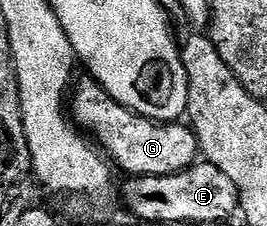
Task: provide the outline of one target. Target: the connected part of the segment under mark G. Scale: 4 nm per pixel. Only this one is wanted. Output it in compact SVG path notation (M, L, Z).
M81 77L74 82L69 97L70 116L84 134L93 138L94 144L106 154L116 170L124 169L124 174L133 177L148 177L173 175L196 164L200 156L199 140L190 127L179 121L152 121L142 117L117 103L117 99L110 97L94 77Z

